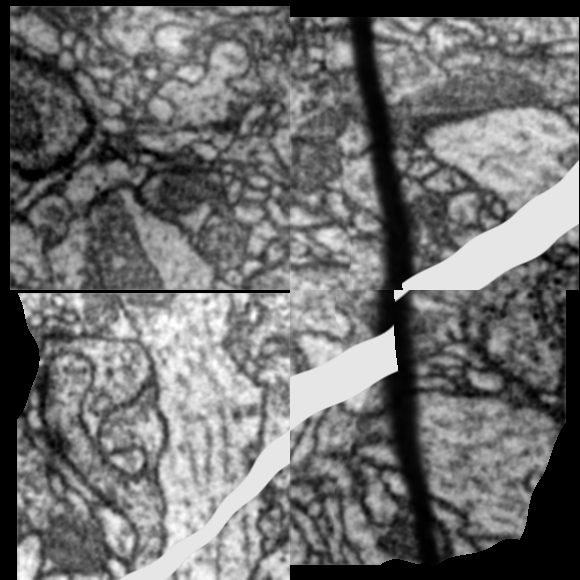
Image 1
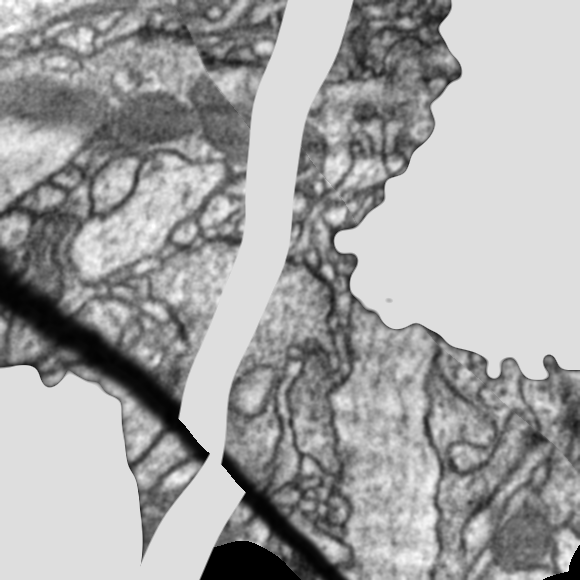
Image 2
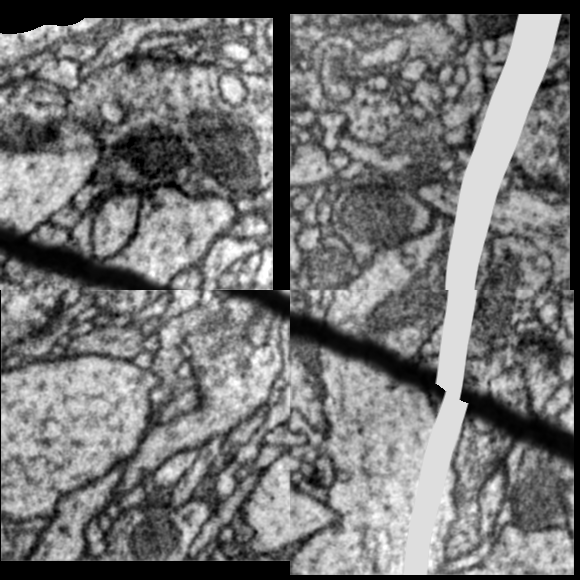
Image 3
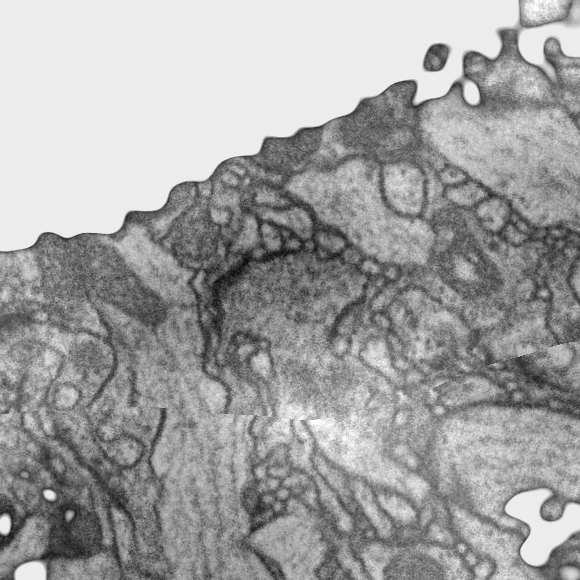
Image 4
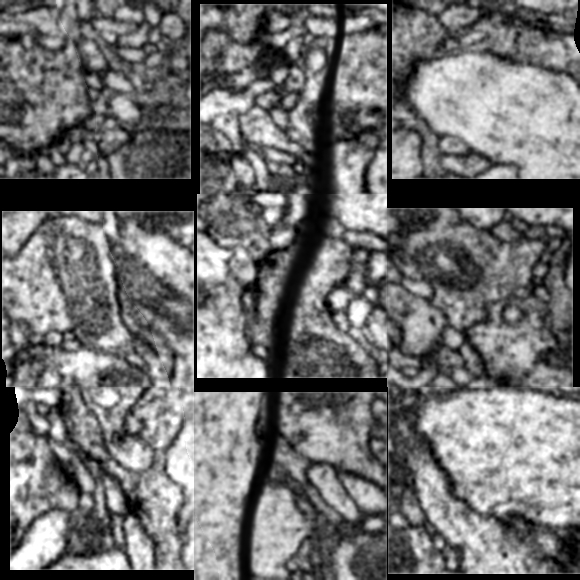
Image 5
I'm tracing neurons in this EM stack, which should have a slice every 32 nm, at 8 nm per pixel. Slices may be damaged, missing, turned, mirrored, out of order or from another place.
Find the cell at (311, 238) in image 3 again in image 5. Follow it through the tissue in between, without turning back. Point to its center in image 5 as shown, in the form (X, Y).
(269, 197)

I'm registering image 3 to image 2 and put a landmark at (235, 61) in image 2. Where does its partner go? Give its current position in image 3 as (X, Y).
(206, 62)

